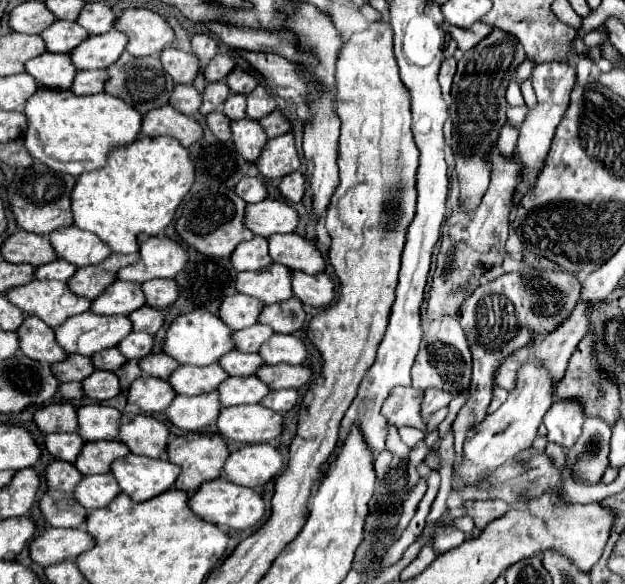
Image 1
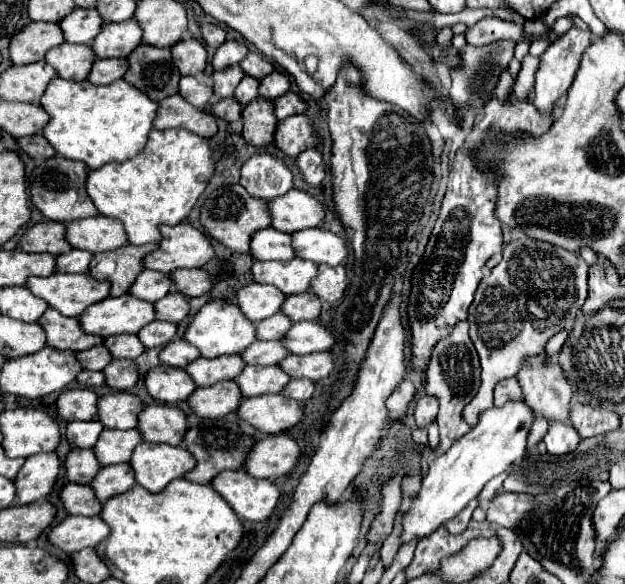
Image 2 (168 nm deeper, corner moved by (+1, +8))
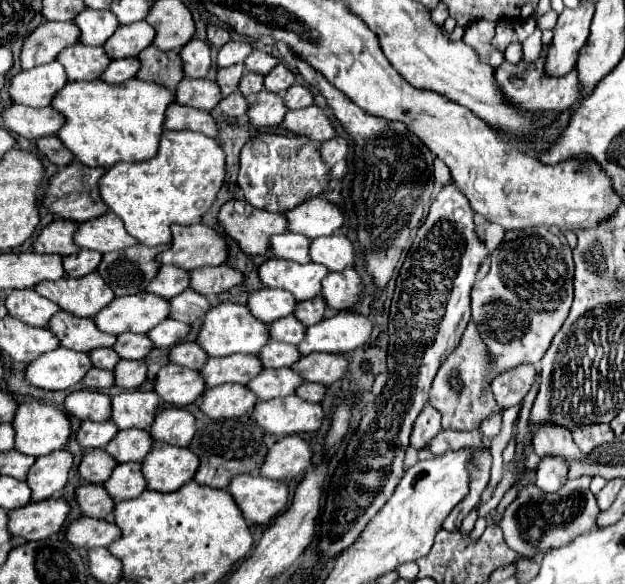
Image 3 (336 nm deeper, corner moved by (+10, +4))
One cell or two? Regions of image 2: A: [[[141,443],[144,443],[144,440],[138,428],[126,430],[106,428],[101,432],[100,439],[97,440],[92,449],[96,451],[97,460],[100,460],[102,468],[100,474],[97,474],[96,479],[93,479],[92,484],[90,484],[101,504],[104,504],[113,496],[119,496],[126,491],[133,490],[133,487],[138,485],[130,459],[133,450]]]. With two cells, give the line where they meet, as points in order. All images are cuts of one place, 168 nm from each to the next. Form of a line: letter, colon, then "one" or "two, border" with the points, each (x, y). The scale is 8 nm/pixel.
A: two, border (129, 462), (123, 461), (102, 466)

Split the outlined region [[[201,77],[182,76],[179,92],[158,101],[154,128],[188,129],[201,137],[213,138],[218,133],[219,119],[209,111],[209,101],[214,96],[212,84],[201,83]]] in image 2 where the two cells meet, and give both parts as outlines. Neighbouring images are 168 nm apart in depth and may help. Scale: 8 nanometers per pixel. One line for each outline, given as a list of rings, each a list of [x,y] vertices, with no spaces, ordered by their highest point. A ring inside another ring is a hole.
[[[182,76],[178,95],[181,95],[194,107],[206,110],[209,107],[210,99],[214,96],[214,90],[209,81],[201,83],[200,79],[201,77],[196,76]]]
[[[170,95],[158,101],[158,104],[154,128],[160,130],[183,128],[206,138],[213,138],[218,133],[219,119],[216,115],[212,115],[209,109],[202,110],[194,107],[181,95]]]

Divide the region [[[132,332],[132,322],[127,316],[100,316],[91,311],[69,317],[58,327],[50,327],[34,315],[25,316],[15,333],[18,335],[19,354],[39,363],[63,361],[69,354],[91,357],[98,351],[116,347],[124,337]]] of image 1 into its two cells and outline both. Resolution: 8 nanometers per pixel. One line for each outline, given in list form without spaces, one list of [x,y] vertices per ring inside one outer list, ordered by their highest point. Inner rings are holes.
[[[91,311],[69,317],[55,327],[55,341],[64,352],[91,357],[98,351],[116,347],[132,332],[127,316],[100,316]]]
[[[34,315],[25,316],[15,333],[18,335],[19,354],[39,363],[56,363],[63,361],[67,353],[55,341],[55,328],[43,323]]]

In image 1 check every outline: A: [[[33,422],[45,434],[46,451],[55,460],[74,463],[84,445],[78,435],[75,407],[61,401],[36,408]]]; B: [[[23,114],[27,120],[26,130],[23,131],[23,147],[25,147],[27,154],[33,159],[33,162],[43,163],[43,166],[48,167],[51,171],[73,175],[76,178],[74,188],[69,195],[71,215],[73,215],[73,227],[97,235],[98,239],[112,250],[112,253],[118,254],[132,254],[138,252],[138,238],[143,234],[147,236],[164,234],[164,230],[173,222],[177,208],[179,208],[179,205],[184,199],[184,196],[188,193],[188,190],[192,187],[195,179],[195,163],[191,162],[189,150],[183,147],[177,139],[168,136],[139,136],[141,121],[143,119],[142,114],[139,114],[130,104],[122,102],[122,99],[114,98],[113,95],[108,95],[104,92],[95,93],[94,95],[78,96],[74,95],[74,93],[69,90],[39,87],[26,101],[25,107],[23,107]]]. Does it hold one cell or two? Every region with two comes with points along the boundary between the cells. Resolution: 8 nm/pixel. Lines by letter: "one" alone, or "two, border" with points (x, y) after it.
A: two, border (74, 432), (57, 431), (45, 434)
B: two, border (139, 136), (125, 144), (114, 146), (107, 153), (102, 166), (82, 172), (76, 178)

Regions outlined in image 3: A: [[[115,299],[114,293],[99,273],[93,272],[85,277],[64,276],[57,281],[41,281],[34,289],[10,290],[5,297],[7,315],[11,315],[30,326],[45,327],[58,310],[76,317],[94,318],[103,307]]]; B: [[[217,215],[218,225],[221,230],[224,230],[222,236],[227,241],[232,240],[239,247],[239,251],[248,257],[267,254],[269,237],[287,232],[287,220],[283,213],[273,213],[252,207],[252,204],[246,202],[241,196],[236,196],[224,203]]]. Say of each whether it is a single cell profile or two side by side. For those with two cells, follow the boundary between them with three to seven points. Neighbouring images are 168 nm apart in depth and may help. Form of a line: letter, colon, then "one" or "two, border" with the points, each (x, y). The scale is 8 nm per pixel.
A: two, border (33, 290), (49, 298), (59, 309)
B: one

